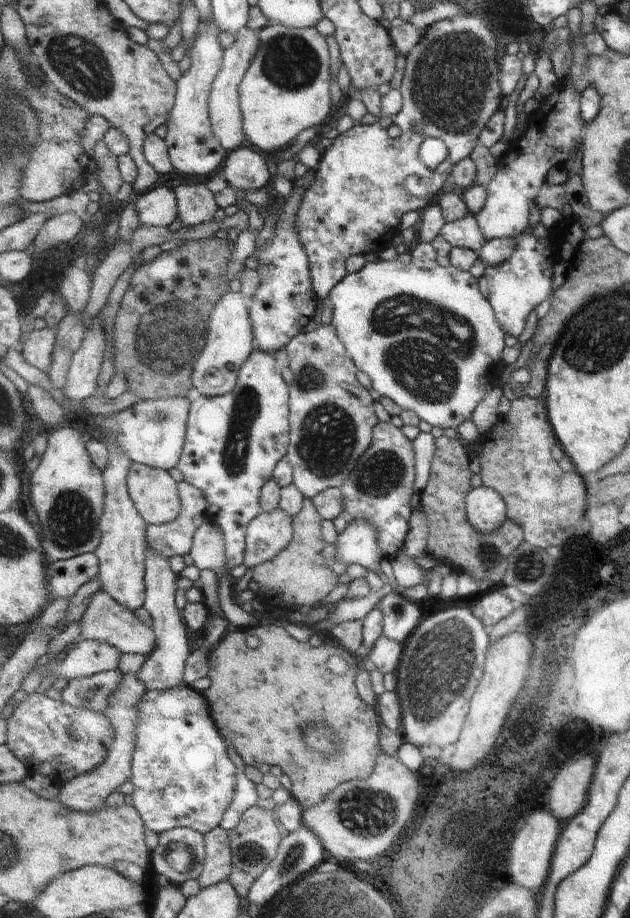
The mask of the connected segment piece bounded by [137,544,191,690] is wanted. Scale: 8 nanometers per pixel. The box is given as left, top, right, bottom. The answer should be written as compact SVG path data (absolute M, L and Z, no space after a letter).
M147 544L146 603L144 607L155 620L153 628L157 646L146 658L143 667L137 672L137 676L150 690L167 690L183 683L185 660L191 654L189 638L187 638L187 630L185 630L186 624L181 611L175 606L175 592L178 589L179 577L179 574L171 570L169 560Z

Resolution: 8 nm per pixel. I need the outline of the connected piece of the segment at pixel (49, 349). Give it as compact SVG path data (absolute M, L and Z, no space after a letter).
M57 321L51 327L34 330L23 344L22 354L25 360L36 366L41 372L45 372L45 374L51 372L54 346L56 345L57 334L59 334L59 324L60 321Z

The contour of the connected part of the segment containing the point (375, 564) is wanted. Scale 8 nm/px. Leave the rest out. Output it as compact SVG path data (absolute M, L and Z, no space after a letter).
M350 520L346 529L337 537L336 560L349 564L360 564L366 570L373 572L385 585L387 577L383 575L379 564L383 559L379 530L371 520Z

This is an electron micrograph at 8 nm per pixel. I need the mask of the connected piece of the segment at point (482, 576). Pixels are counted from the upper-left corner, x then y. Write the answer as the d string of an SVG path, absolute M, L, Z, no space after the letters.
M441 436L437 441L437 452L431 467L429 484L419 493L420 505L427 514L429 538L424 554L434 561L450 566L457 573L467 574L481 588L488 585L503 583L502 576L509 566L509 558L524 541L523 528L507 519L503 526L491 534L481 534L469 520L463 508L463 496L471 490L469 470L469 452L467 444L459 437Z

